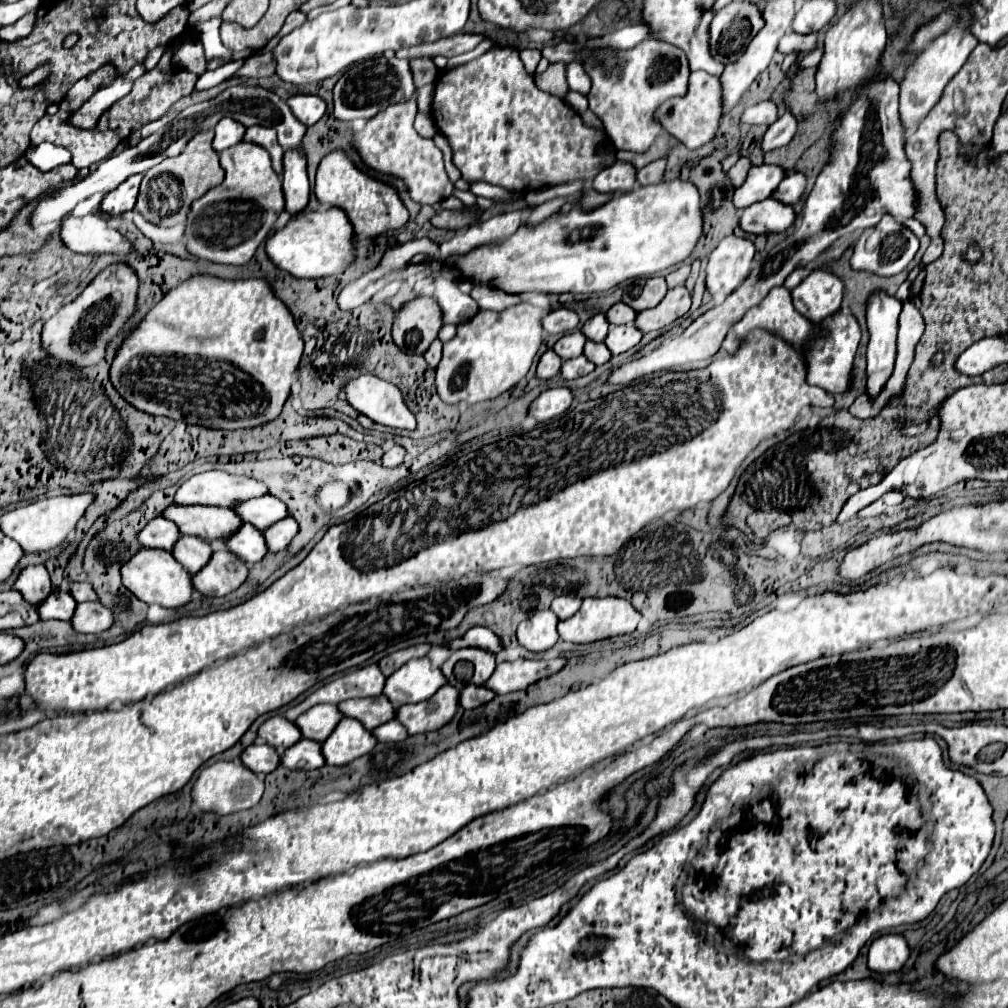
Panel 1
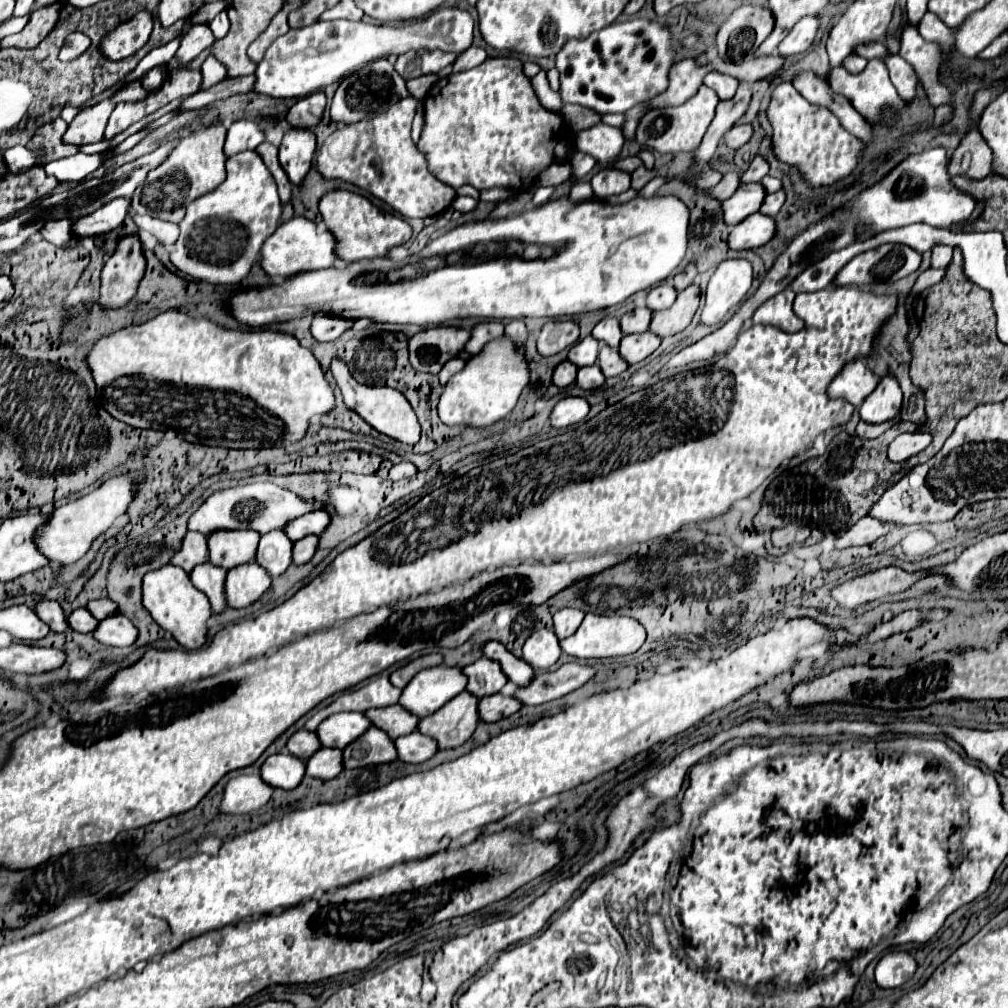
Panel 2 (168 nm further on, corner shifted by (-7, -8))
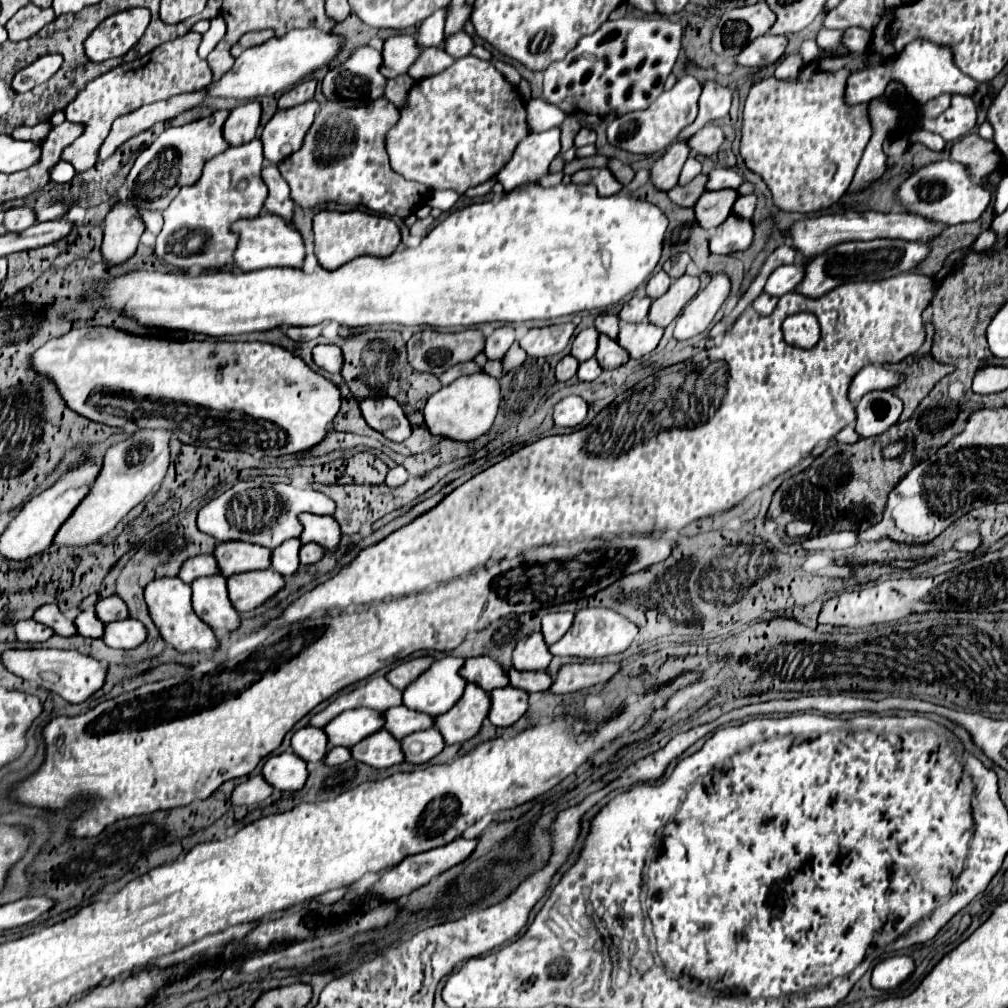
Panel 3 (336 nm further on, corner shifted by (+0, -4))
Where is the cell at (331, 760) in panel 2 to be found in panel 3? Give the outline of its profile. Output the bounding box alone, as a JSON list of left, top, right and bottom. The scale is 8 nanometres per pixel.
[323,746,351,766]

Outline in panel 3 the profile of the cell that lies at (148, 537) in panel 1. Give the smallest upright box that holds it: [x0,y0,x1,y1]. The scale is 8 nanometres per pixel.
[179,554,217,584]

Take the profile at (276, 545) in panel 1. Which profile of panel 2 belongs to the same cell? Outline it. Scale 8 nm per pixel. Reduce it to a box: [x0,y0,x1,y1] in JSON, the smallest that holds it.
[294,536,318,564]

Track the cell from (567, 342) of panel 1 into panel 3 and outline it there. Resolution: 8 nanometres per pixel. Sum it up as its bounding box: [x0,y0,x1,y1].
[571,328,599,362]

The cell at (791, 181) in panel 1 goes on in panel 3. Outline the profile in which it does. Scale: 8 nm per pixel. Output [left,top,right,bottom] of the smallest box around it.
[733,194,757,218]

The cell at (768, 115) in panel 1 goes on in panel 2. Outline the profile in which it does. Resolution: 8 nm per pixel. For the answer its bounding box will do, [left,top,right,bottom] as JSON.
[724,124,752,150]

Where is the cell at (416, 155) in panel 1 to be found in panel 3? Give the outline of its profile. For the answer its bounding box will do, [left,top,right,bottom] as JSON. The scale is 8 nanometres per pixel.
[279,98,431,218]

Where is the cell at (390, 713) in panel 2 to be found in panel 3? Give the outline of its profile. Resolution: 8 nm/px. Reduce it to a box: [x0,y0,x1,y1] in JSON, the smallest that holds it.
[383,706,433,740]

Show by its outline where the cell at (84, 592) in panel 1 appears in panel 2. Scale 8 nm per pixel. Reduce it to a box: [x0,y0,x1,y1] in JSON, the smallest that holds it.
[88,598,118,620]

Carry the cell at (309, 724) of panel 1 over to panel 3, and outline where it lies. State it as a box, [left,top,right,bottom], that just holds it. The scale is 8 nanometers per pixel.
[323,708,383,748]

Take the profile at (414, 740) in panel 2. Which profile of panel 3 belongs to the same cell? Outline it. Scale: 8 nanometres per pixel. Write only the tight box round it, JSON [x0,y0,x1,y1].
[399,728,445,764]

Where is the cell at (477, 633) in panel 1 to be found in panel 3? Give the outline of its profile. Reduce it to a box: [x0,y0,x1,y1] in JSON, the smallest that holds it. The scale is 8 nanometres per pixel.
[503,666,553,694]

